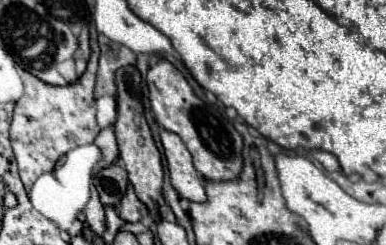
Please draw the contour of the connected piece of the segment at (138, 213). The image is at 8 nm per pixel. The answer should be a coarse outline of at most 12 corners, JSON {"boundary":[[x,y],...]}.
{"boundary":[[129,185],[119,205],[119,217],[137,223],[149,215]]}

